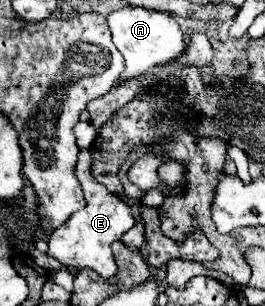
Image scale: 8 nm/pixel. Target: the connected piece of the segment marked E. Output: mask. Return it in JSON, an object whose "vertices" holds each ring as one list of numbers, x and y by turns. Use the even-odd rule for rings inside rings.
{"vertices":[[81,149,75,175,83,187,87,207,73,213,67,223,63,223,61,227,51,231,51,235,47,239,47,243,49,243,47,255,55,257,61,265,75,267,77,271,91,269,99,277,111,281,115,277,115,271,117,271,117,265,115,265,115,259,111,253,111,243,121,239,121,235,135,225,131,207,123,199,119,199,117,195,109,193,101,183,97,183,93,179,93,175,91,175,91,151,89,149]]}

